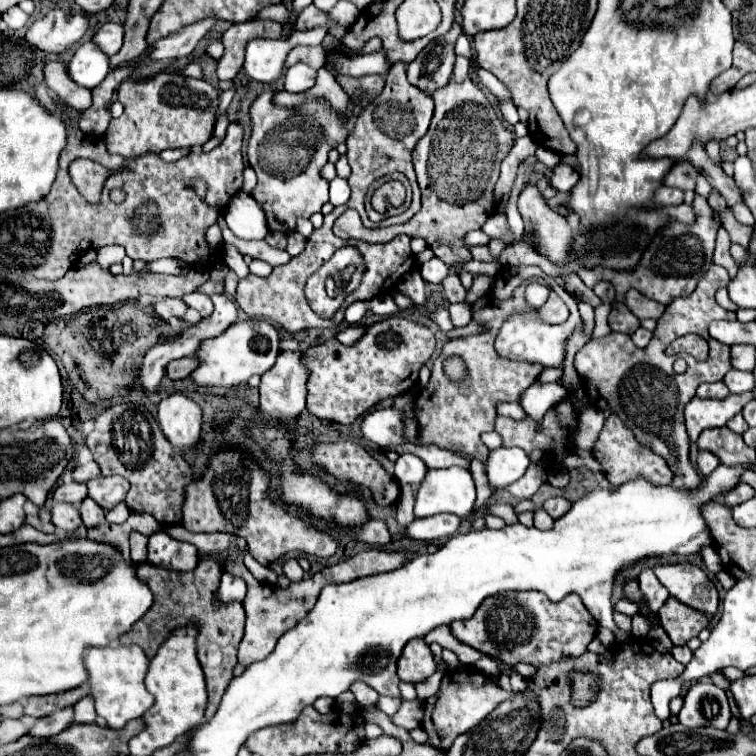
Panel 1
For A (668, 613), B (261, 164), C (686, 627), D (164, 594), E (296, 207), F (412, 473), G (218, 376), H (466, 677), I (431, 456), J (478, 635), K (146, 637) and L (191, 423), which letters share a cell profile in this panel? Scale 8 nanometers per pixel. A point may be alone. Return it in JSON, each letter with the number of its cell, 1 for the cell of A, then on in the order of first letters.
{"A":1,"B":2,"C":1,"D":3,"E":2,"F":4,"G":5,"H":6,"I":7,"J":8,"K":3,"L":9}

